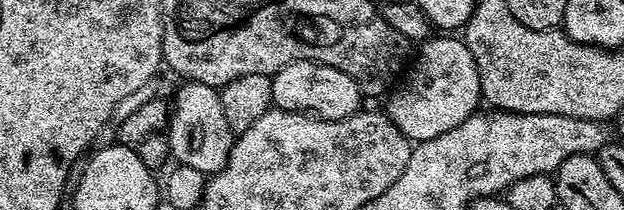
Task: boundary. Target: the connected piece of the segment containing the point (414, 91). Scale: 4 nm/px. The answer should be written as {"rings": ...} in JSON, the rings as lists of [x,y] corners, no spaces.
{"rings":[[[438,36],[424,41],[420,45],[420,52],[417,58],[410,63],[406,74],[398,83],[398,86],[390,93],[385,112],[396,128],[406,135],[413,142],[425,139],[435,139],[443,135],[451,128],[468,118],[477,109],[481,100],[480,78],[476,70],[475,61],[472,53],[469,52],[466,43],[462,39],[455,39],[455,36]]]}

